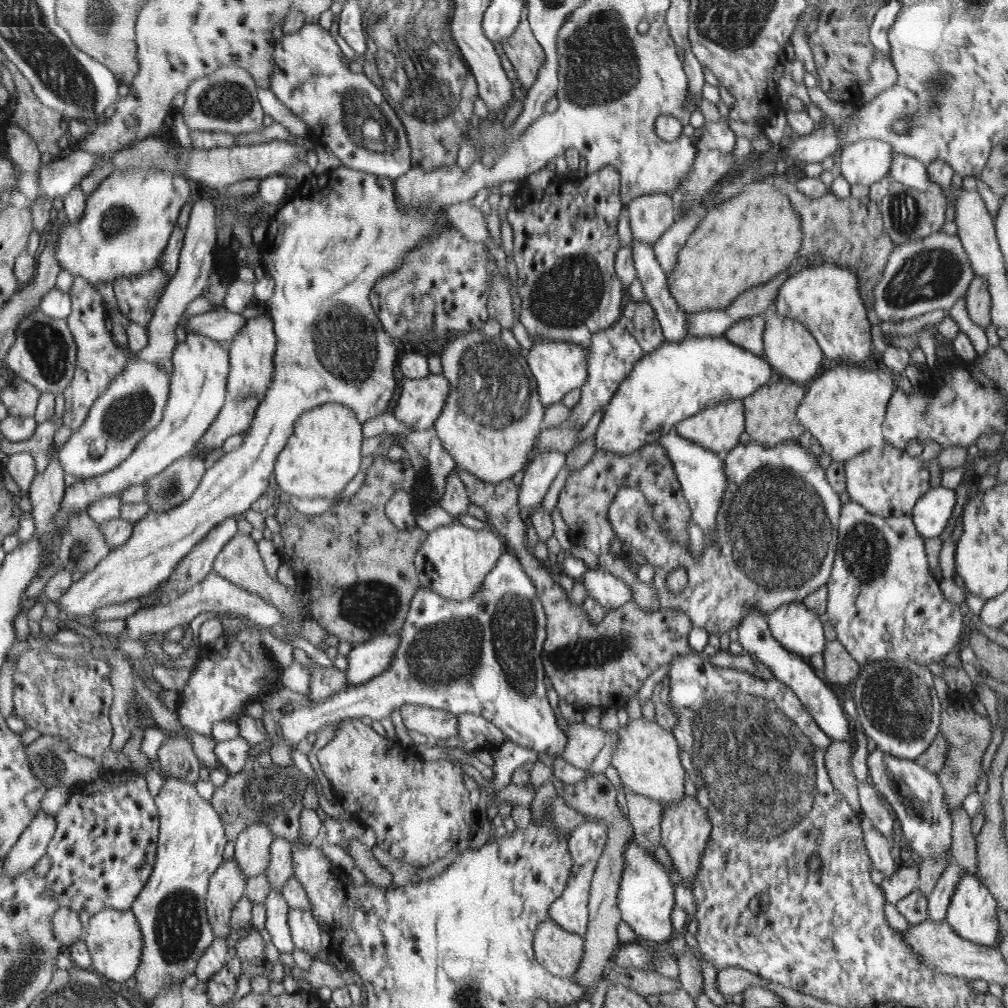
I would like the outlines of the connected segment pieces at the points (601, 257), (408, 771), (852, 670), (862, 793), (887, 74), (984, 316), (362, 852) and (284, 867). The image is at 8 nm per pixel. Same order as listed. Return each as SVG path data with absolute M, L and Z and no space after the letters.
M612 166L584 178L578 176L577 170L571 170L541 190L524 183L513 196L507 220L513 232L513 259L518 269L514 292L520 307L519 321L530 335L538 334L544 341L570 341L590 347L594 334L614 326L621 318L624 283L616 272L616 252L620 250L616 220L622 208L620 181Z
M359 719L346 720L337 725L332 740L317 751L318 768L323 770L331 783L335 802L350 811L352 818L373 829L376 848L388 852L396 860L424 868L430 862L444 857L462 838L474 837L480 826L472 816L462 765L449 759L418 758L414 751L406 756L400 746L388 744L388 738L380 736L370 725L365 725Z
M840 641L826 642L823 659L825 662L823 676L830 682L855 684L855 678L859 675L861 666L850 656Z
M858 781L858 794L862 815L868 817L876 831L892 840L894 819L882 804L882 796L878 795L878 790L869 781Z
M875 52L869 73L871 76L870 84L861 87L865 102L870 102L876 98L876 95L880 95L897 81L897 72L891 58L882 52Z
M974 276L965 296L965 305L972 322L986 328L991 322L992 298L982 276Z
M356 838L350 840L345 851L354 860L354 864L366 875L368 883L388 886L392 882L390 872L374 857L371 848L360 840Z
M274 838L270 845L270 864L268 880L271 886L280 890L288 882L292 870L292 841L286 838Z

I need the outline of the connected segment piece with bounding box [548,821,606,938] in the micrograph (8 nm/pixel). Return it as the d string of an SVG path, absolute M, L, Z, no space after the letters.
M587 821L578 825L569 834L569 851L573 855L573 868L568 878L568 886L562 891L560 898L549 906L549 916L566 931L584 938L589 928L589 896L595 868L601 860L606 848L606 824Z

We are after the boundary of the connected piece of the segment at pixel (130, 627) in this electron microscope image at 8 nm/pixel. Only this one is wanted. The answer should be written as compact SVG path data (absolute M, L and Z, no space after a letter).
M208 573L200 582L192 588L184 591L180 596L158 604L149 610L139 610L130 617L126 618L126 631L123 636L126 640L140 640L146 634L166 633L175 626L190 623L198 614L202 612L216 611L218 613L230 612L240 617L248 618L264 628L271 629L272 626L286 626L288 619L270 601L257 596L256 593L249 593L246 589L240 588L233 581L226 580L225 577L217 573Z

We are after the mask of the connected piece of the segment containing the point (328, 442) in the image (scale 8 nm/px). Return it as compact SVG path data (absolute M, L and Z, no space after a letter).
M326 403L306 411L298 418L293 434L286 443L274 480L278 488L299 498L334 499L336 494L356 476L362 462L362 426L353 409L340 403Z

